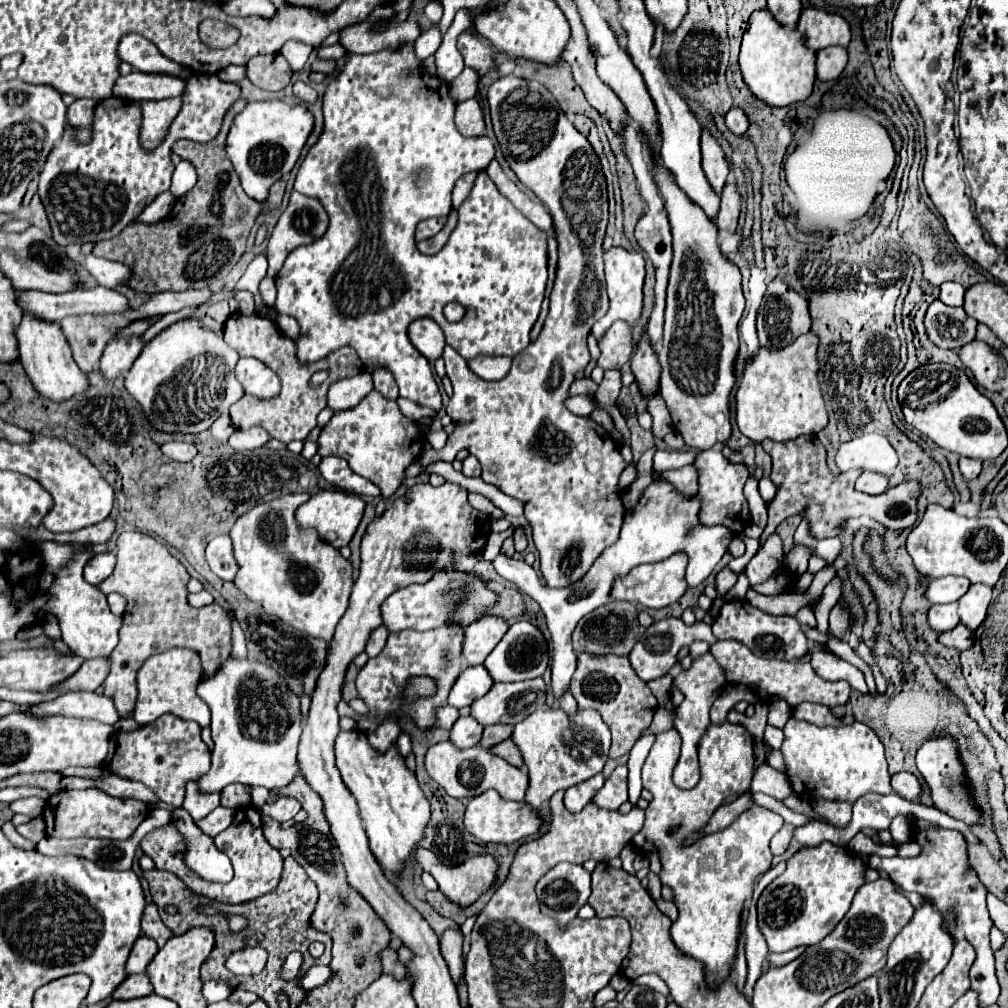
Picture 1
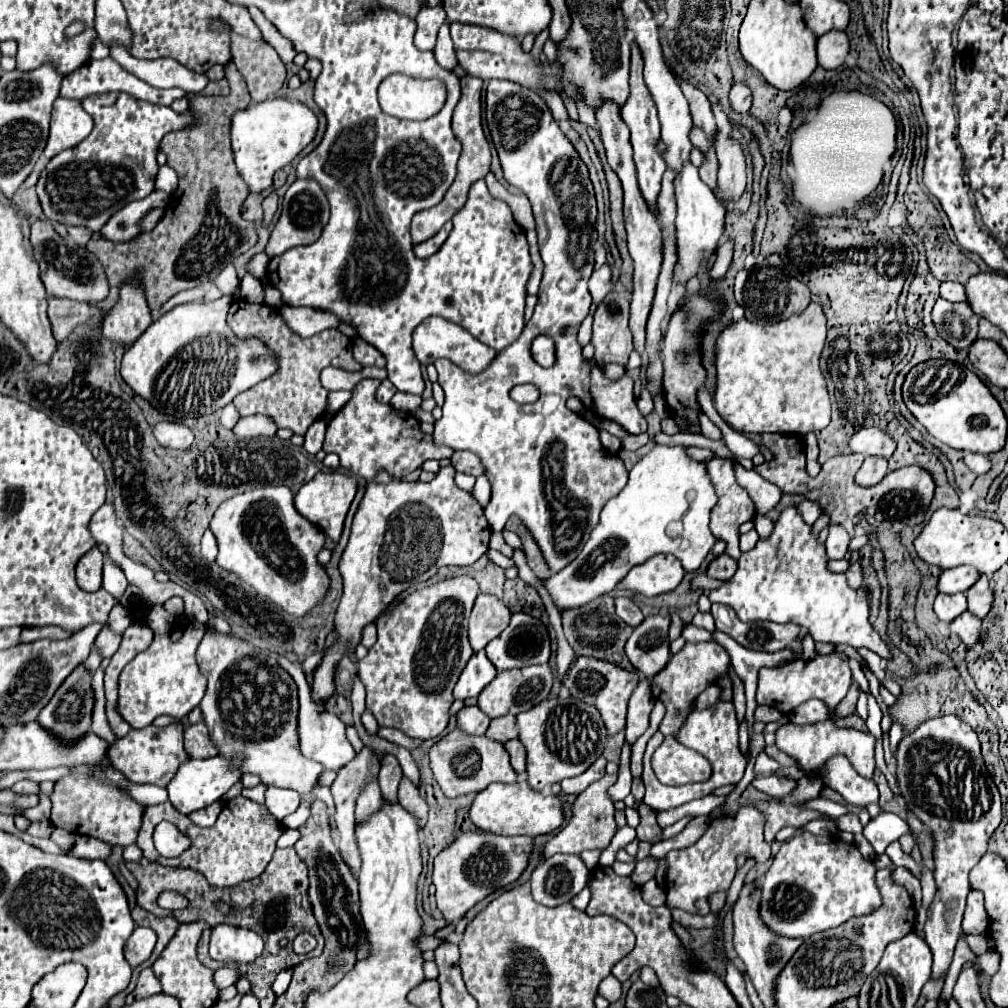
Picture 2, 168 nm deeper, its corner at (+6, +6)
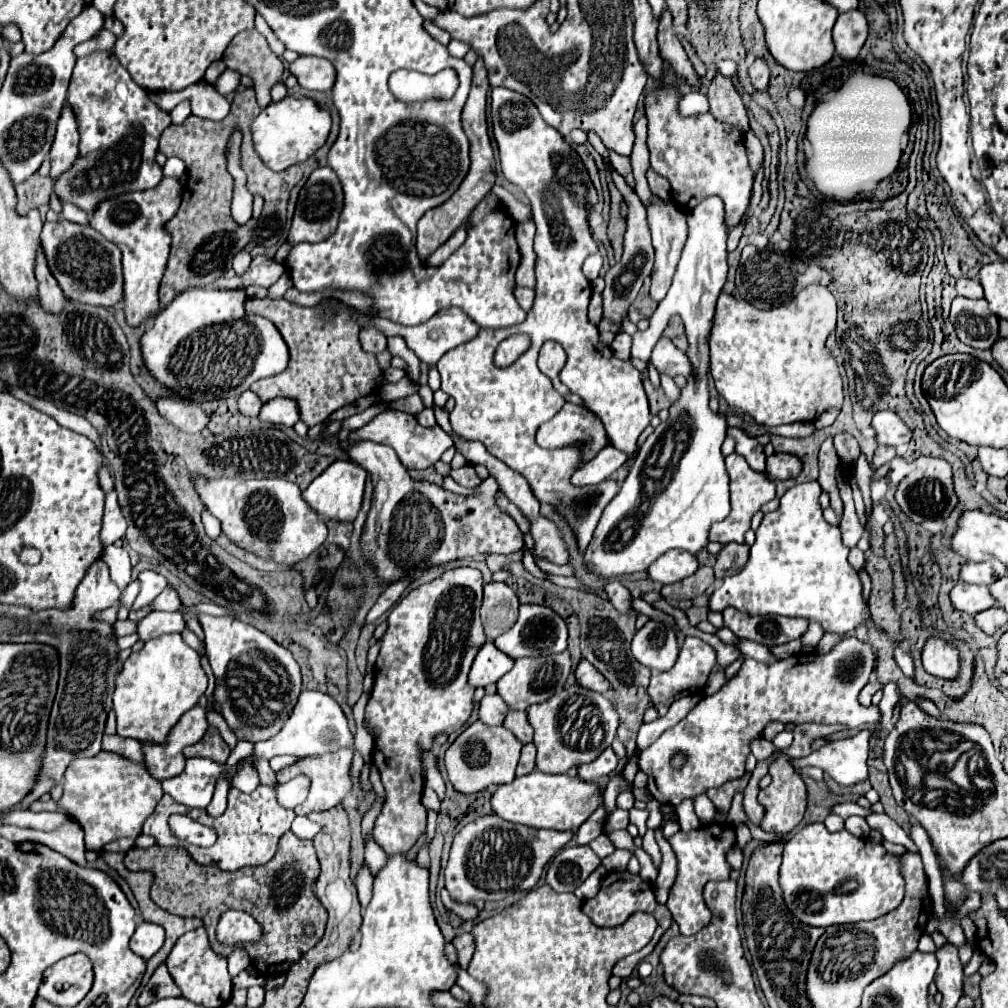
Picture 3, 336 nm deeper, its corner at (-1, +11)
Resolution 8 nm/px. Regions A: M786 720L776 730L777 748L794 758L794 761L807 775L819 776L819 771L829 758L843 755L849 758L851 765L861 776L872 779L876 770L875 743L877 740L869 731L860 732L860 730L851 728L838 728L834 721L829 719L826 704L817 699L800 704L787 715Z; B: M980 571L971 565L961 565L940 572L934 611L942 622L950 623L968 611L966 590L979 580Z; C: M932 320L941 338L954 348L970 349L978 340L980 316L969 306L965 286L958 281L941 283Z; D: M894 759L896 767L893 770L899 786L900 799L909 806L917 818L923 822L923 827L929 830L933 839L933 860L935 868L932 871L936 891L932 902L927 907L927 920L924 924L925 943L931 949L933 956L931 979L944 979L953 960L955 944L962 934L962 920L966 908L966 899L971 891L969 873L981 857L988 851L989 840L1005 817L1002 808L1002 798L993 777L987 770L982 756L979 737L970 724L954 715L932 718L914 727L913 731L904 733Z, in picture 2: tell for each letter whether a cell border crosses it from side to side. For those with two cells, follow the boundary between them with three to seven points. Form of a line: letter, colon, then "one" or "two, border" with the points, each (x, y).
A: two, border (828, 719), (805, 724), (786, 721)
B: two, border (965, 592), (951, 593), (938, 593)
C: two, border (940, 297), (951, 302), (967, 302)
D: one

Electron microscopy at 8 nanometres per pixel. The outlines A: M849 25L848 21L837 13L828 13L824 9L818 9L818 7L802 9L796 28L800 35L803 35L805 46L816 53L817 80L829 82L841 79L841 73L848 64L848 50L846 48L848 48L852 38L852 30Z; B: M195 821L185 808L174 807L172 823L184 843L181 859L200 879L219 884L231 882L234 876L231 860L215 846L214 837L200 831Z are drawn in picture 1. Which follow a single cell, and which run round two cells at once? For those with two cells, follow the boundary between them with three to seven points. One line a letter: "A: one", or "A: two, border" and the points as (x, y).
A: two, border (845, 49), (842, 46), (827, 46), (815, 52)
B: one

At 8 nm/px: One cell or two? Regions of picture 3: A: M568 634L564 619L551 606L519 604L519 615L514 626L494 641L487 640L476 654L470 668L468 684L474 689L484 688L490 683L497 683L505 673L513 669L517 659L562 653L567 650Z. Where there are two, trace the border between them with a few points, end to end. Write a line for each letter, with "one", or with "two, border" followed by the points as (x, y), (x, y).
A: two, border (493, 641), (498, 648), (514, 660)

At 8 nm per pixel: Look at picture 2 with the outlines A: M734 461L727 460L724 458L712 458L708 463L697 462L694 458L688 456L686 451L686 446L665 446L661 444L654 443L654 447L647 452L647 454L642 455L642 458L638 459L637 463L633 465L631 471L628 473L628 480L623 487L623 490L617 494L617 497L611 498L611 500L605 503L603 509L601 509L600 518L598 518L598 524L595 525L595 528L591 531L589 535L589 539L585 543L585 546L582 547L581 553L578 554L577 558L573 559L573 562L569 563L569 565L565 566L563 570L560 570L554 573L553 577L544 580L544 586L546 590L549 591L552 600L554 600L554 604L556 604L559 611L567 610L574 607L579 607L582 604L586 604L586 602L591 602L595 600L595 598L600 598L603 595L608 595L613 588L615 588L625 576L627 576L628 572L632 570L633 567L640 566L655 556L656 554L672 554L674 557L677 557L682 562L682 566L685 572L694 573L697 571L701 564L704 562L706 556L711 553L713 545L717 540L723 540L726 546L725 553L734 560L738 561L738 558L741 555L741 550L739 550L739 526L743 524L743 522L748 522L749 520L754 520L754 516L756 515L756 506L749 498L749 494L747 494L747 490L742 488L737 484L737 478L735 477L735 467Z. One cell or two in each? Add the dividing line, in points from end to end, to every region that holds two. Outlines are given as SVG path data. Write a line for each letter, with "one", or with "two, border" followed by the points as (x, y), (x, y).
A: two, border (706, 463), (707, 475), (717, 497), (708, 523), (710, 533), (716, 540)

